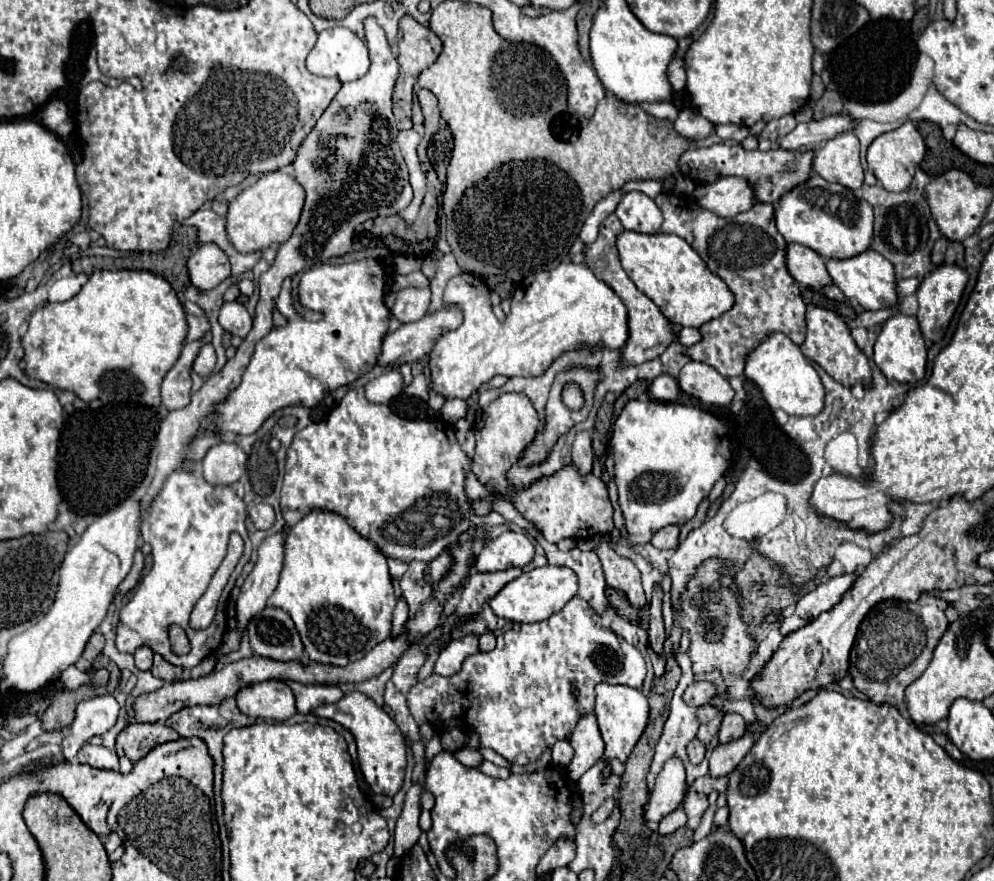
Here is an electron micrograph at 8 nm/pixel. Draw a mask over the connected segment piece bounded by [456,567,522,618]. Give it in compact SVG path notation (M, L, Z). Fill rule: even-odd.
M512 567L508 570L502 570L494 573L472 572L470 582L462 590L462 600L456 608L458 616L470 616L480 612L482 604L490 600L494 594L500 592L510 580L518 578L522 574L522 568Z

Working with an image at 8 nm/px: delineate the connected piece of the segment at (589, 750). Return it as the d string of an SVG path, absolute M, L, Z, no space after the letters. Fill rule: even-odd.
M582 714L582 718L578 720L570 744L574 748L574 760L568 766L568 776L578 782L580 776L598 760L602 760L604 754L604 742L596 724L596 716L594 714Z

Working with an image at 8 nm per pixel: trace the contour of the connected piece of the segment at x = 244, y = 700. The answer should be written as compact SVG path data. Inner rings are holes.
M260 682L260 686L248 686L236 694L236 706L242 714L264 720L286 720L296 714L292 690L280 682Z

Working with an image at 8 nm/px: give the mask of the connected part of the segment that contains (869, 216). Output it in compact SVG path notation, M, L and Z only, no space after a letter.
M812 174L804 184L782 194L774 204L776 228L786 242L804 244L822 258L850 258L864 252L872 240L874 214L868 202L856 198L854 192L840 184L826 182Z

